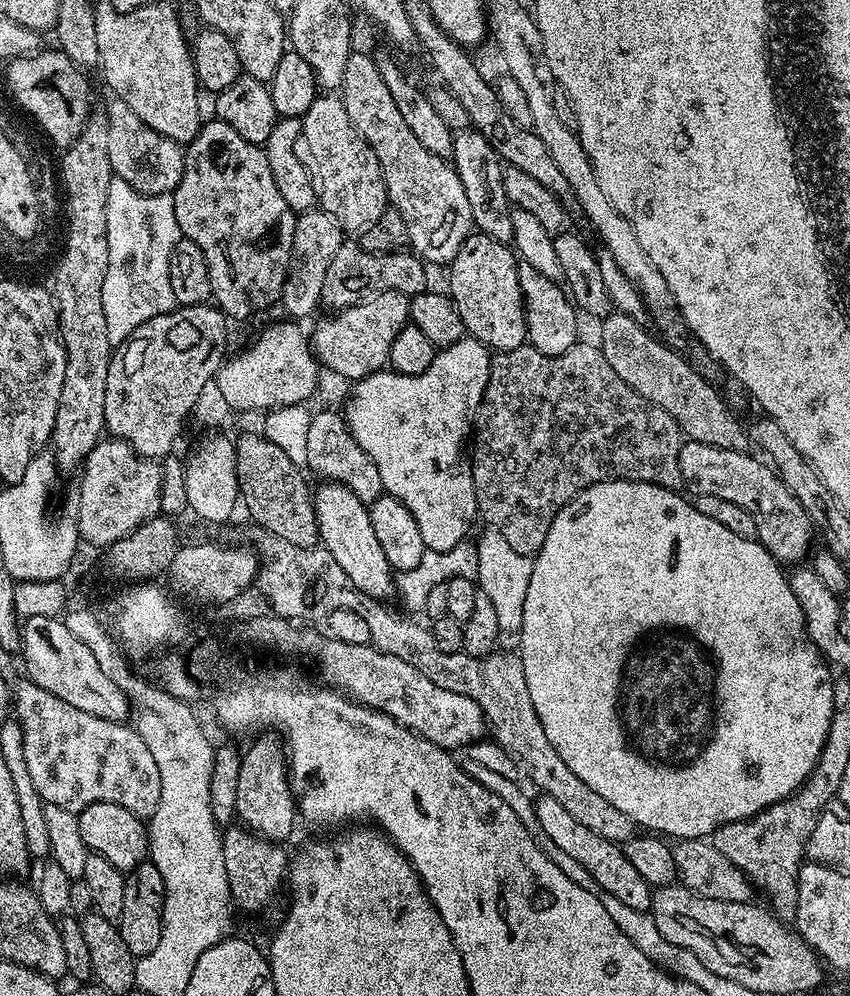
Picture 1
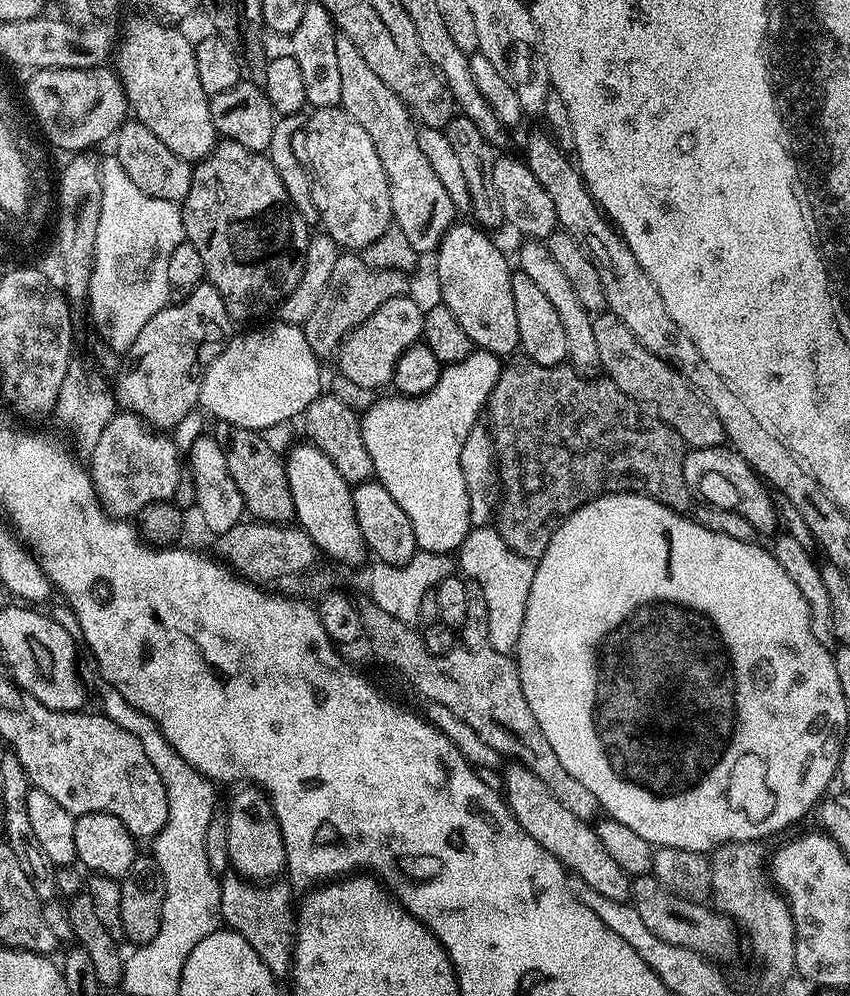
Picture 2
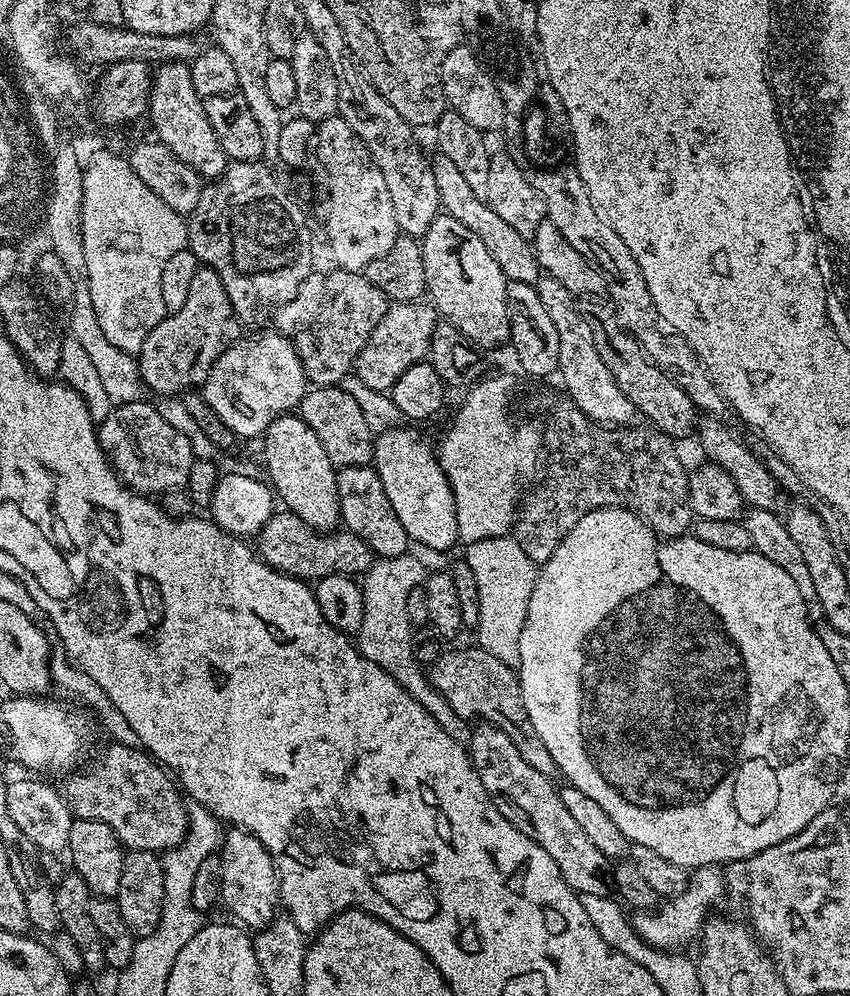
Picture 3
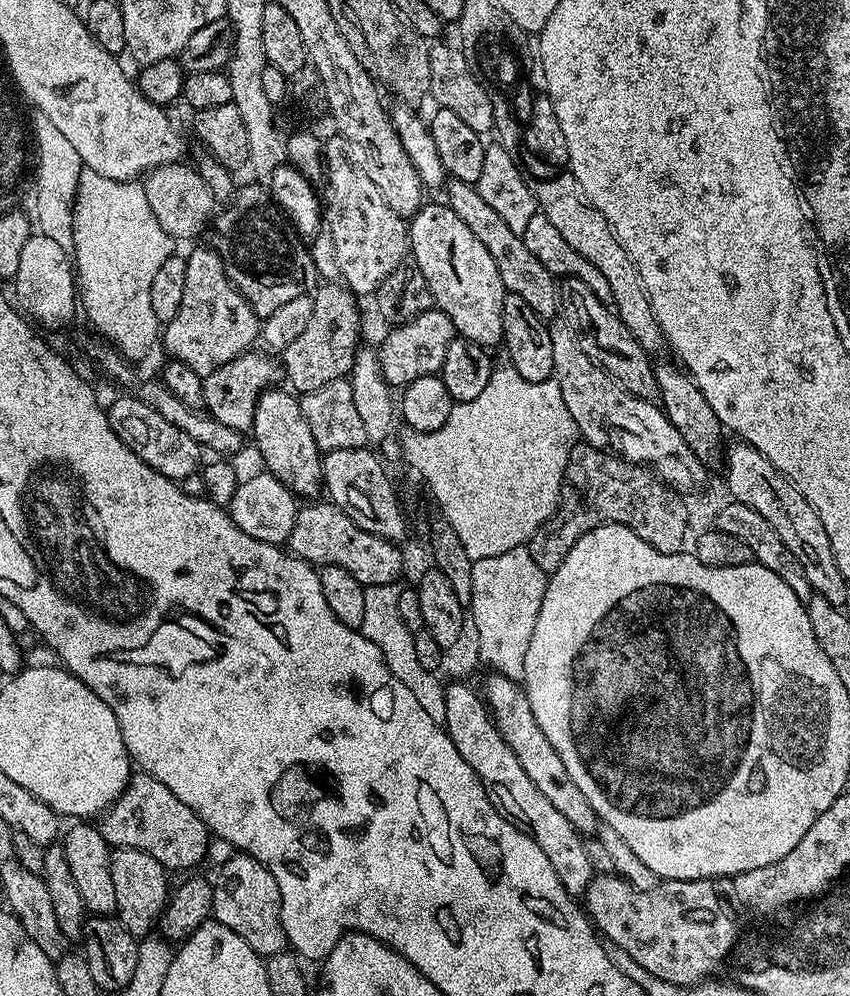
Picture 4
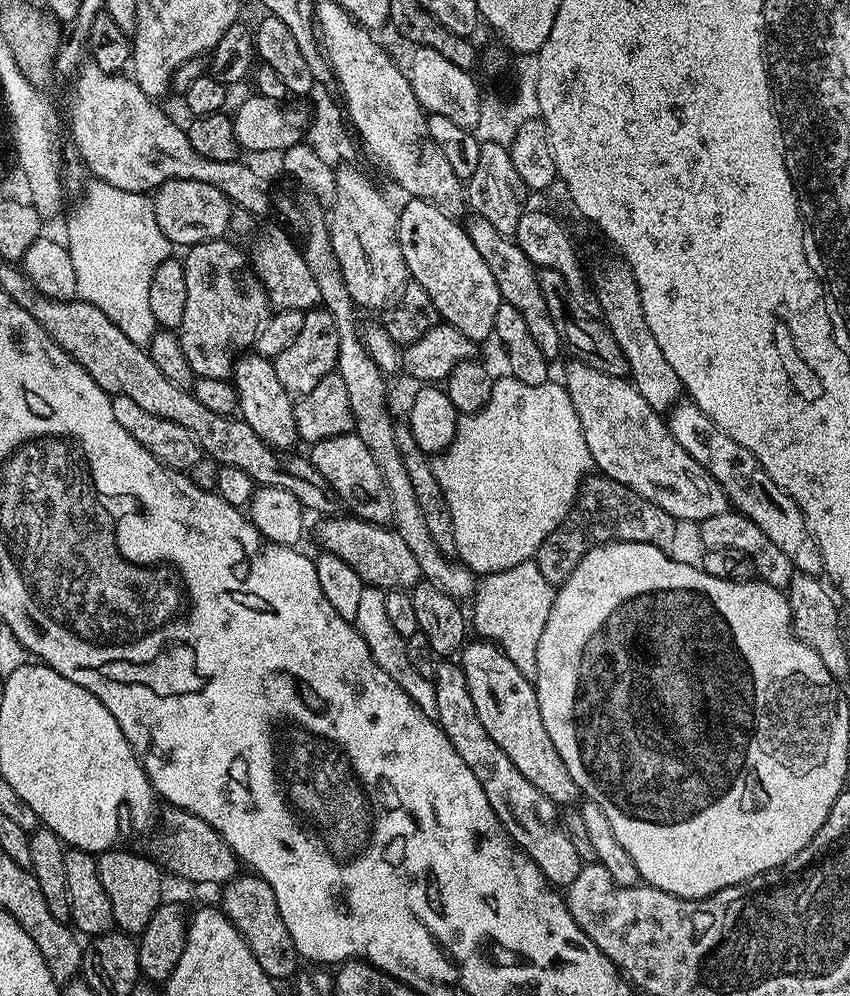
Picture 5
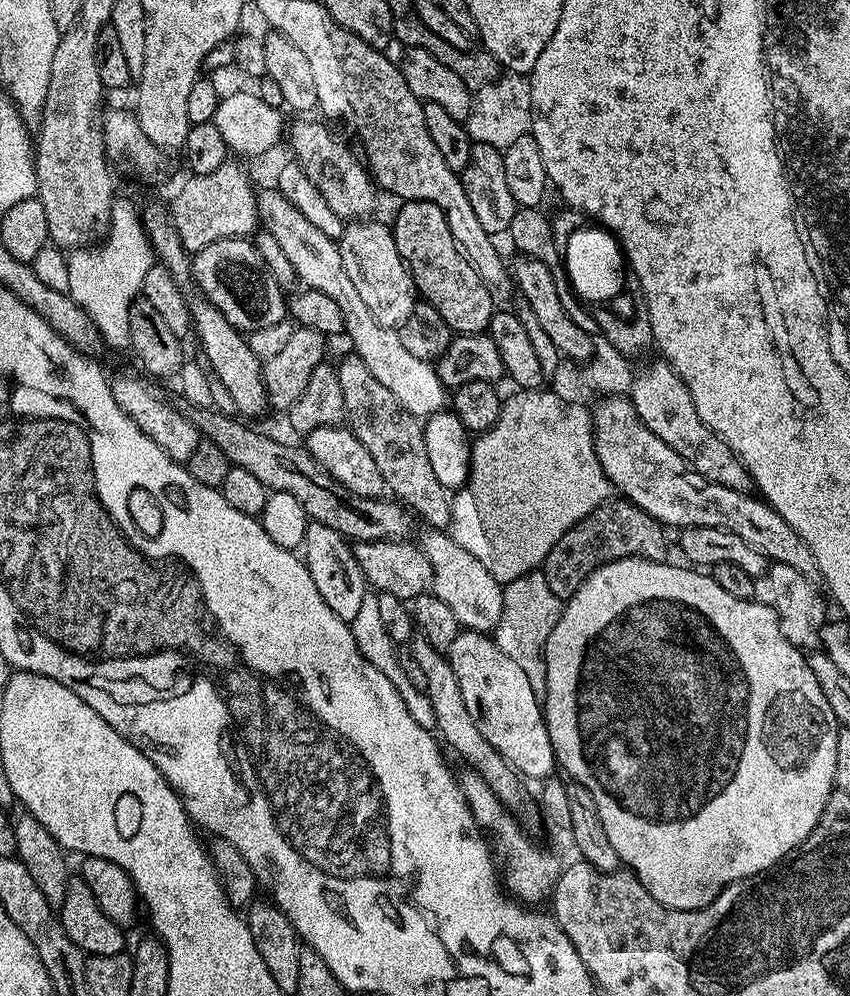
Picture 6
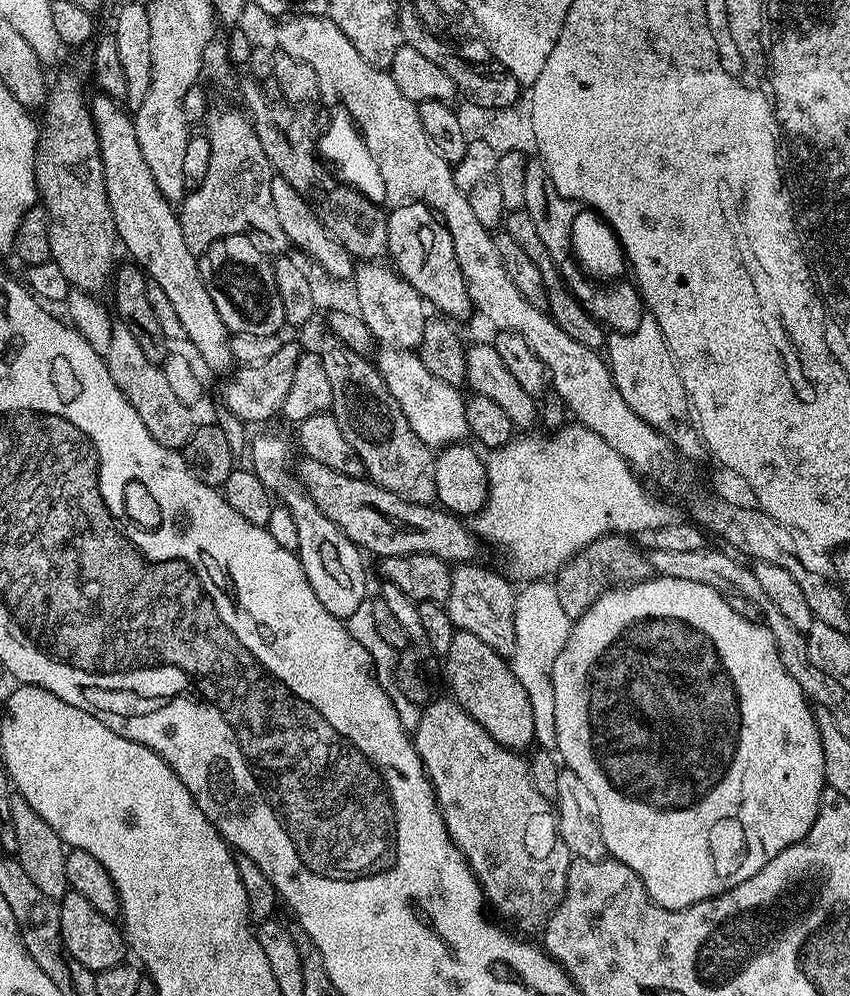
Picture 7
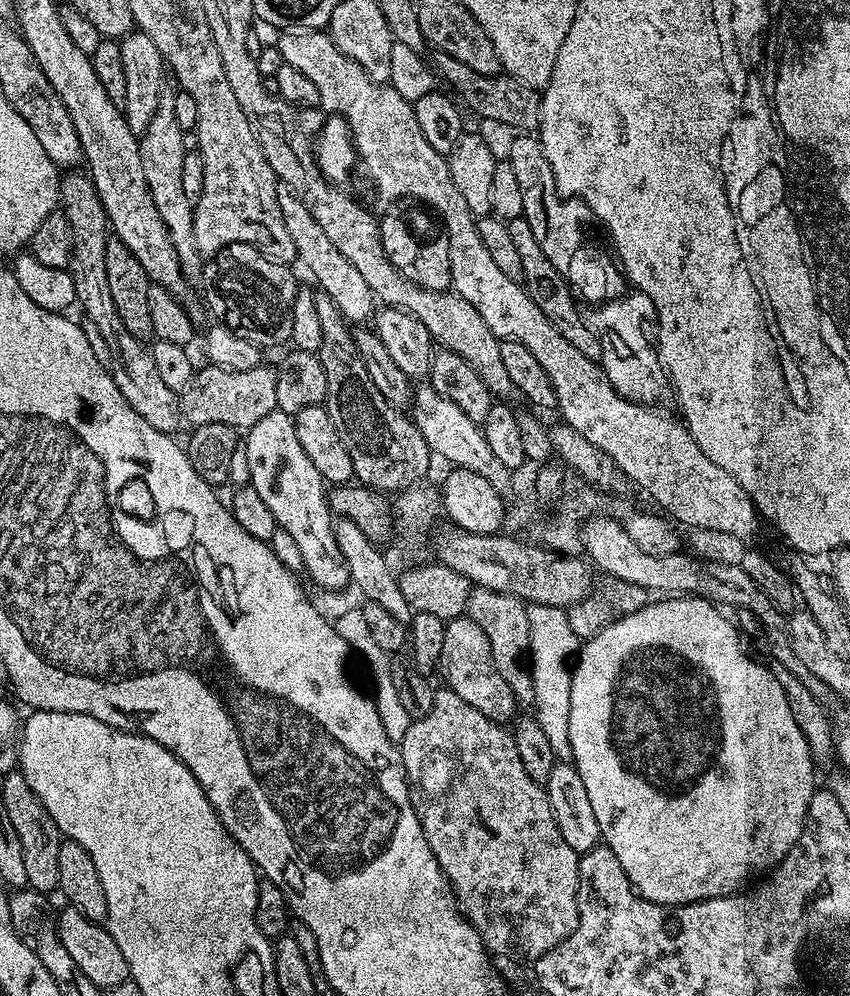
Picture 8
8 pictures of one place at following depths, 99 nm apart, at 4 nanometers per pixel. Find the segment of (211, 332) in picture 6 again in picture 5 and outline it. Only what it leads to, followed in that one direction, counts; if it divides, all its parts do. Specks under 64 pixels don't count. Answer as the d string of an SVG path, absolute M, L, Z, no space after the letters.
M241 355L235 361L230 380L236 389L239 415L250 426L250 430L254 430L254 434L258 434L258 438L262 438L262 442L271 448L295 449L292 447L298 444L298 437L294 422L294 397L286 390L286 386L282 386L282 382L278 382L275 363L267 356Z

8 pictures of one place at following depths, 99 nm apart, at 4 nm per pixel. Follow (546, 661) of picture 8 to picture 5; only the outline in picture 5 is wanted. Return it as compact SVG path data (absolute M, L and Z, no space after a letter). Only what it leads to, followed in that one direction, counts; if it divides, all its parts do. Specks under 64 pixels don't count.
M535 559L510 566L510 570L487 573L477 583L476 595L470 601L470 624L477 637L496 644L522 670L530 681L538 674L538 638L546 630L546 618L550 618L554 586L542 578Z

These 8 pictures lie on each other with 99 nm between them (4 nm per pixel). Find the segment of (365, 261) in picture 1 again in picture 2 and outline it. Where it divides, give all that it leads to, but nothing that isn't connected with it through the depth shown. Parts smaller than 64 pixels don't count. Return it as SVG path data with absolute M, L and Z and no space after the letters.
M341 254L338 262L334 262L334 270L330 274L330 282L326 282L326 290L322 290L322 298L318 298L318 306L314 306L314 314L302 325L310 348L319 358L325 358L339 349L344 337L370 314L374 314L382 306L382 302L390 302L390 298L405 295L409 277L398 270L378 270L366 266L358 254Z

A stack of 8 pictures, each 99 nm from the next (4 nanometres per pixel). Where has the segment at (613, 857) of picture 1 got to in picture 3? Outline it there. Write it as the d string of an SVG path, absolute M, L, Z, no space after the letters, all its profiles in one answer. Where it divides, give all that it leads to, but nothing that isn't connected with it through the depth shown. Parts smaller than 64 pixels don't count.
M483 722L477 723L471 729L466 747L472 758L472 764L476 767L478 778L482 778L482 786L486 786L486 794L492 799L492 805L498 810L498 814L502 814L502 818L506 818L506 822L510 822L518 830L522 830L522 834L526 834L526 838L538 842L538 846L542 846L542 850L546 850L546 854L550 854L550 858L554 858L554 862L558 862L558 870L562 870L562 878L566 878L566 882L577 894L608 896L614 888L613 869L610 867L609 858L606 854L602 854L602 850L598 850L598 846L594 846L594 842L590 842L590 838L586 838L586 834L579 828L578 822L574 822L570 810L566 810L566 806L562 806L562 798L557 785L552 785L553 781L549 777L534 770L534 766L530 766L530 762L526 762L526 758L522 758L518 746L514 746L514 742L510 742L510 738L506 734L502 734L502 730L498 730L498 726Z

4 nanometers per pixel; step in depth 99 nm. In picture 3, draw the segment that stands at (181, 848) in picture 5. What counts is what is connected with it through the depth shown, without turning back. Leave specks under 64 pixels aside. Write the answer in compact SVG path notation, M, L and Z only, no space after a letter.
M112 742L109 745L109 748L85 772L73 771L65 779L69 780L62 784L62 795L72 809L73 817L78 820L106 822L106 826L114 830L114 834L125 849L133 852L146 850L163 854L168 849L179 846L188 832L189 805L184 804L185 797L174 783L173 777L139 747L128 742Z

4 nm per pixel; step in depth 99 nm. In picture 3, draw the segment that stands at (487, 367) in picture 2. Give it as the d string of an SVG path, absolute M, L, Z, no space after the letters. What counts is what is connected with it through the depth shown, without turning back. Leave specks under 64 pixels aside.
M393 426L388 432L379 433L375 437L376 455L374 467L386 486L386 498L390 498L390 506L394 506L394 514L398 514L398 522L408 525L411 539L416 540L424 548L432 552L444 552L458 544L458 518L456 517L456 502L450 488L450 482L442 470L438 452L424 441L420 432L415 432L412 426Z

